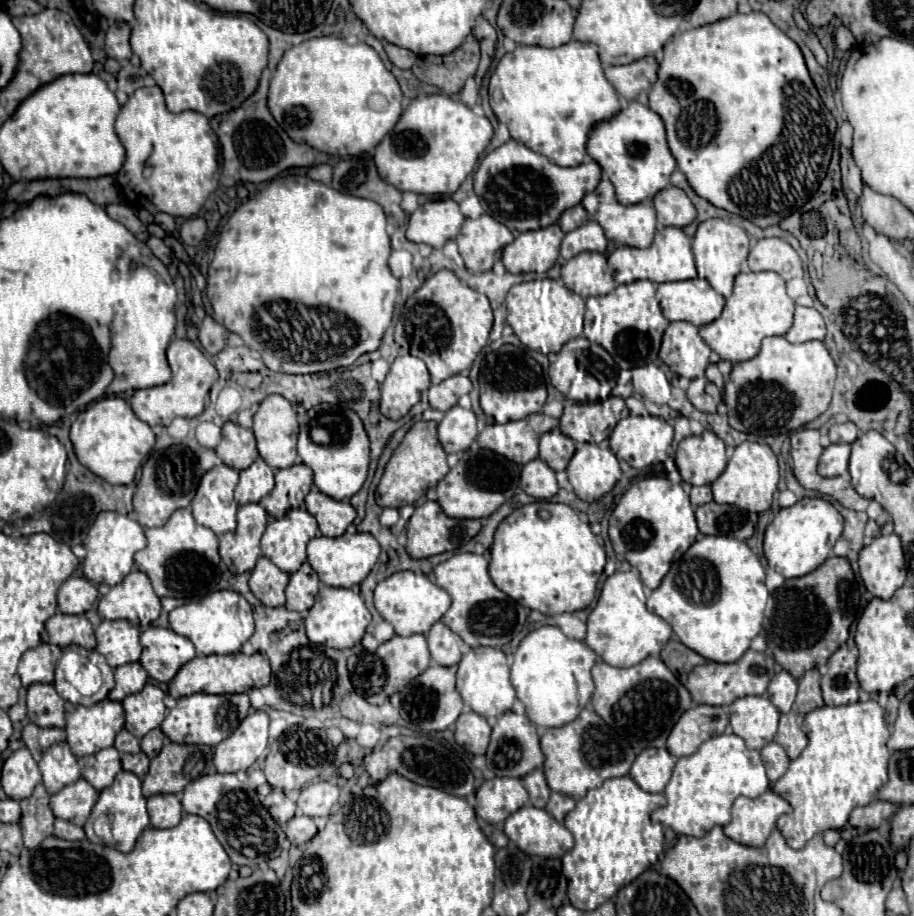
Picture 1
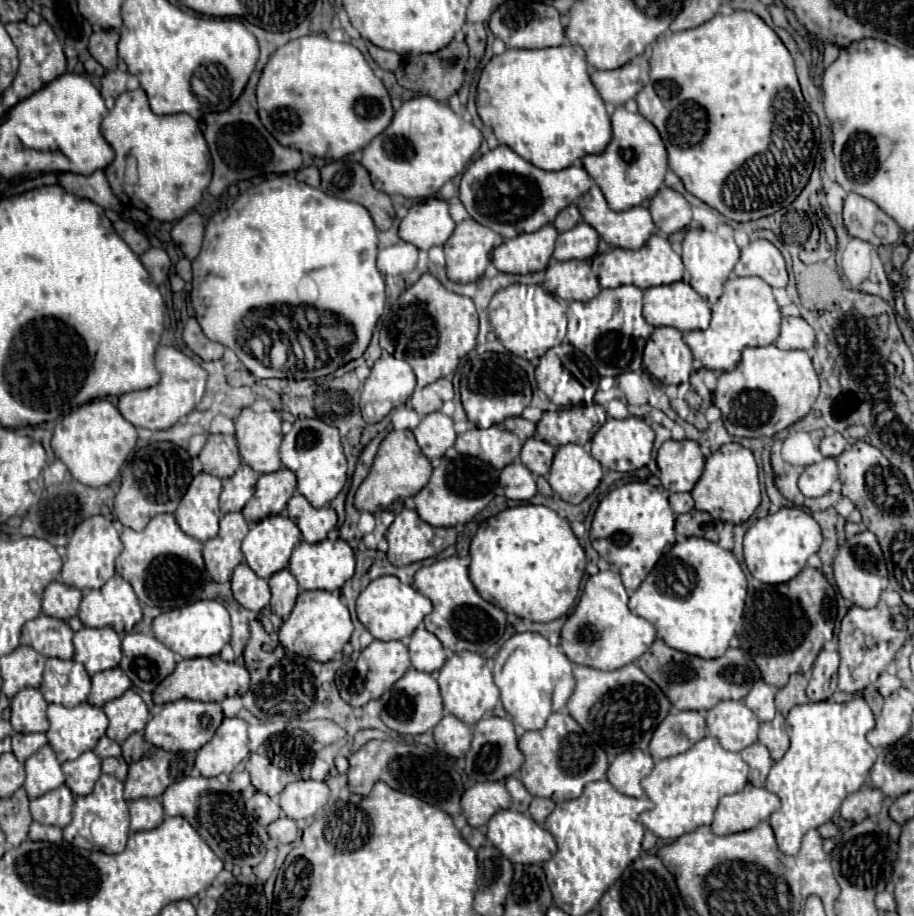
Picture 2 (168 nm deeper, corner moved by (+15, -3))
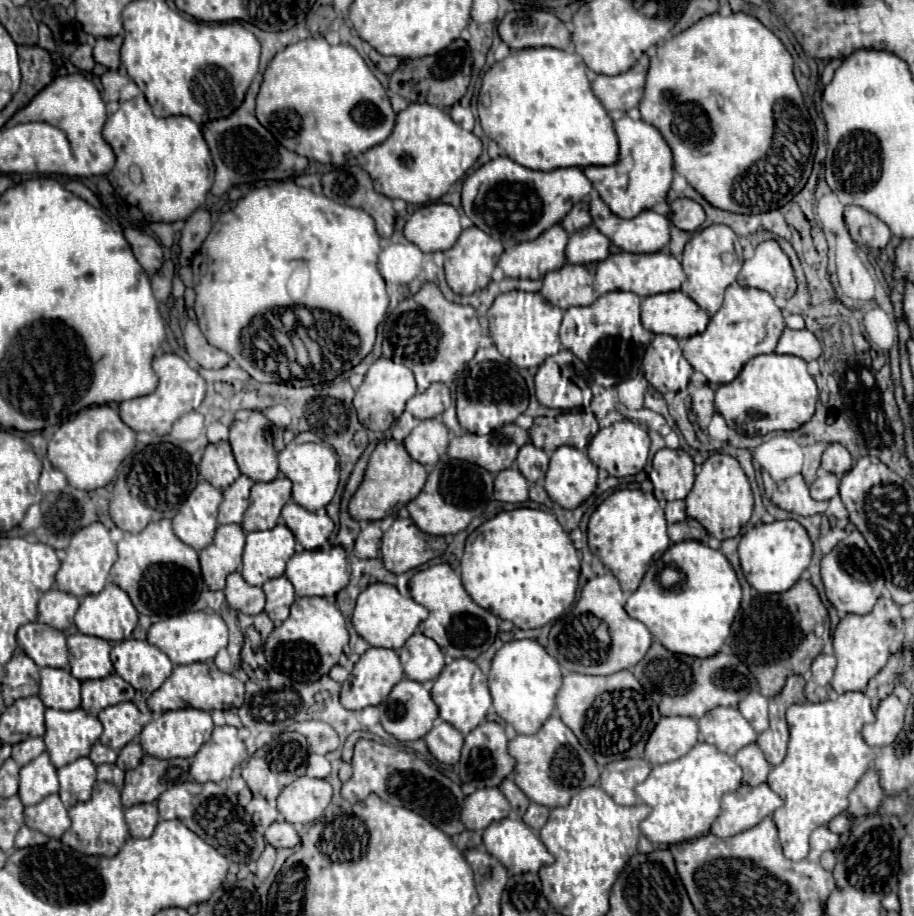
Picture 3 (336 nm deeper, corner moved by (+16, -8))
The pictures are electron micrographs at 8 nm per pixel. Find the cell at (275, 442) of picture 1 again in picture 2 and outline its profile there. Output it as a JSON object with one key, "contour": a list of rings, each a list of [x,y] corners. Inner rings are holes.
{"contour":[[[243,409],[235,419],[235,437],[243,463],[255,473],[273,473],[281,469],[279,445],[283,439],[281,417],[275,411],[255,413]]]}

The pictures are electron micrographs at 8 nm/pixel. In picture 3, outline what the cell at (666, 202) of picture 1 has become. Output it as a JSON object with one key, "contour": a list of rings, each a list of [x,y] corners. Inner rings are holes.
{"contour":[[[676,198],[670,202],[668,220],[672,222],[672,226],[676,226],[680,230],[694,232],[704,222],[704,210],[690,198]]]}

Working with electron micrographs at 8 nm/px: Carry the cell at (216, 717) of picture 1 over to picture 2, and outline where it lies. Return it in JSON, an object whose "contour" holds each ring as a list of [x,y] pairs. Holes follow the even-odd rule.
{"contour":[[[179,699],[165,703],[161,713],[157,713],[145,727],[145,741],[149,745],[161,747],[165,751],[199,751],[217,731],[223,721],[223,711],[219,703],[203,703],[193,699]]]}

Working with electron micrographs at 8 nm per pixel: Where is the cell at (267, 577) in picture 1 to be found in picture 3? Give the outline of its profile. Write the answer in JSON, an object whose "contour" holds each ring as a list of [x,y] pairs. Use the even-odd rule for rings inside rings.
{"contour":[[[232,572],[226,578],[224,594],[226,594],[228,604],[238,612],[252,616],[252,614],[260,614],[264,610],[264,602],[266,602],[264,590],[258,586],[250,586],[238,572]]]}

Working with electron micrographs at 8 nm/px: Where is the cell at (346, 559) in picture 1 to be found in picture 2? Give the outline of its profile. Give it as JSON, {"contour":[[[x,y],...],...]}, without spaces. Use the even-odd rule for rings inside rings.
{"contour":[[[323,539],[319,543],[305,543],[301,541],[291,555],[289,561],[289,571],[295,575],[299,589],[325,589],[325,591],[335,591],[339,589],[347,579],[353,577],[355,571],[355,555],[349,543],[343,539]]]}

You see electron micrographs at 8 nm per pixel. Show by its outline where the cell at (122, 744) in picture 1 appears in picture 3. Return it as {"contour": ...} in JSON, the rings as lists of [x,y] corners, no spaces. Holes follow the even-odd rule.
{"contour":[[[96,742],[94,746],[92,746],[92,752],[90,752],[90,760],[96,764],[96,766],[100,766],[100,764],[114,764],[116,762],[116,752],[112,750],[112,748],[108,748],[108,746],[104,746],[102,742]]]}

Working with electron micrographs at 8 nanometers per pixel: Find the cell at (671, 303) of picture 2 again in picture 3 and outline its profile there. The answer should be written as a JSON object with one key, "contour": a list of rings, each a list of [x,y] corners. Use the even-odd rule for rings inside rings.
{"contour":[[[662,292],[642,300],[642,324],[654,334],[690,338],[706,330],[710,316],[684,292]]]}

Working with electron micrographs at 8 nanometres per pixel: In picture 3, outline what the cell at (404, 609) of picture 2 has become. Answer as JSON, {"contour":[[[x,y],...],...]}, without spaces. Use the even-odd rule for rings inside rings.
{"contour":[[[376,582],[364,588],[358,596],[352,624],[356,632],[370,644],[370,646],[380,646],[380,648],[392,648],[398,650],[404,646],[404,642],[416,632],[418,624],[428,618],[428,610],[414,602],[410,596],[402,596],[396,586]]]}

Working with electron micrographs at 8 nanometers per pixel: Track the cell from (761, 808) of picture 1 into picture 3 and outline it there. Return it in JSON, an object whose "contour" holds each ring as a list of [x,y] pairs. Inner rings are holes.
{"contour":[[[742,784],[736,792],[722,796],[722,812],[712,824],[712,834],[728,838],[756,826],[764,816],[770,816],[780,808],[784,800],[770,790],[768,784],[756,788]]]}

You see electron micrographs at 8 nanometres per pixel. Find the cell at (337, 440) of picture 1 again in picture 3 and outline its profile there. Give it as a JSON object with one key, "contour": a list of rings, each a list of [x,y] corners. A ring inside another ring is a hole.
{"contour":[[[304,432],[294,436],[294,440],[286,444],[286,448],[278,454],[278,464],[282,474],[292,482],[292,498],[296,504],[310,512],[316,512],[330,504],[340,480],[340,466],[334,448],[322,444],[314,434]]]}

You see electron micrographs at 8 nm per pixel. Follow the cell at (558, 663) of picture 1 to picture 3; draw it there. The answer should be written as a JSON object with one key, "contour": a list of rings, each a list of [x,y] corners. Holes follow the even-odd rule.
{"contour":[[[536,640],[506,642],[492,660],[488,686],[492,692],[492,706],[486,716],[500,716],[506,724],[514,726],[518,734],[536,734],[544,720],[556,708],[556,692],[562,684],[562,672],[556,658],[552,658]]]}

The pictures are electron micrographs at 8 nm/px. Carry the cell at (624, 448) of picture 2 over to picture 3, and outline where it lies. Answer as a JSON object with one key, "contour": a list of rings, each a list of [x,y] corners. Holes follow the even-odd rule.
{"contour":[[[624,420],[624,422],[612,424],[608,428],[602,428],[590,440],[588,458],[592,460],[592,464],[606,470],[610,476],[624,478],[624,476],[632,476],[632,474],[638,474],[640,470],[644,470],[644,466],[648,462],[648,446],[650,446],[648,430],[644,426],[640,426],[640,424]]]}

